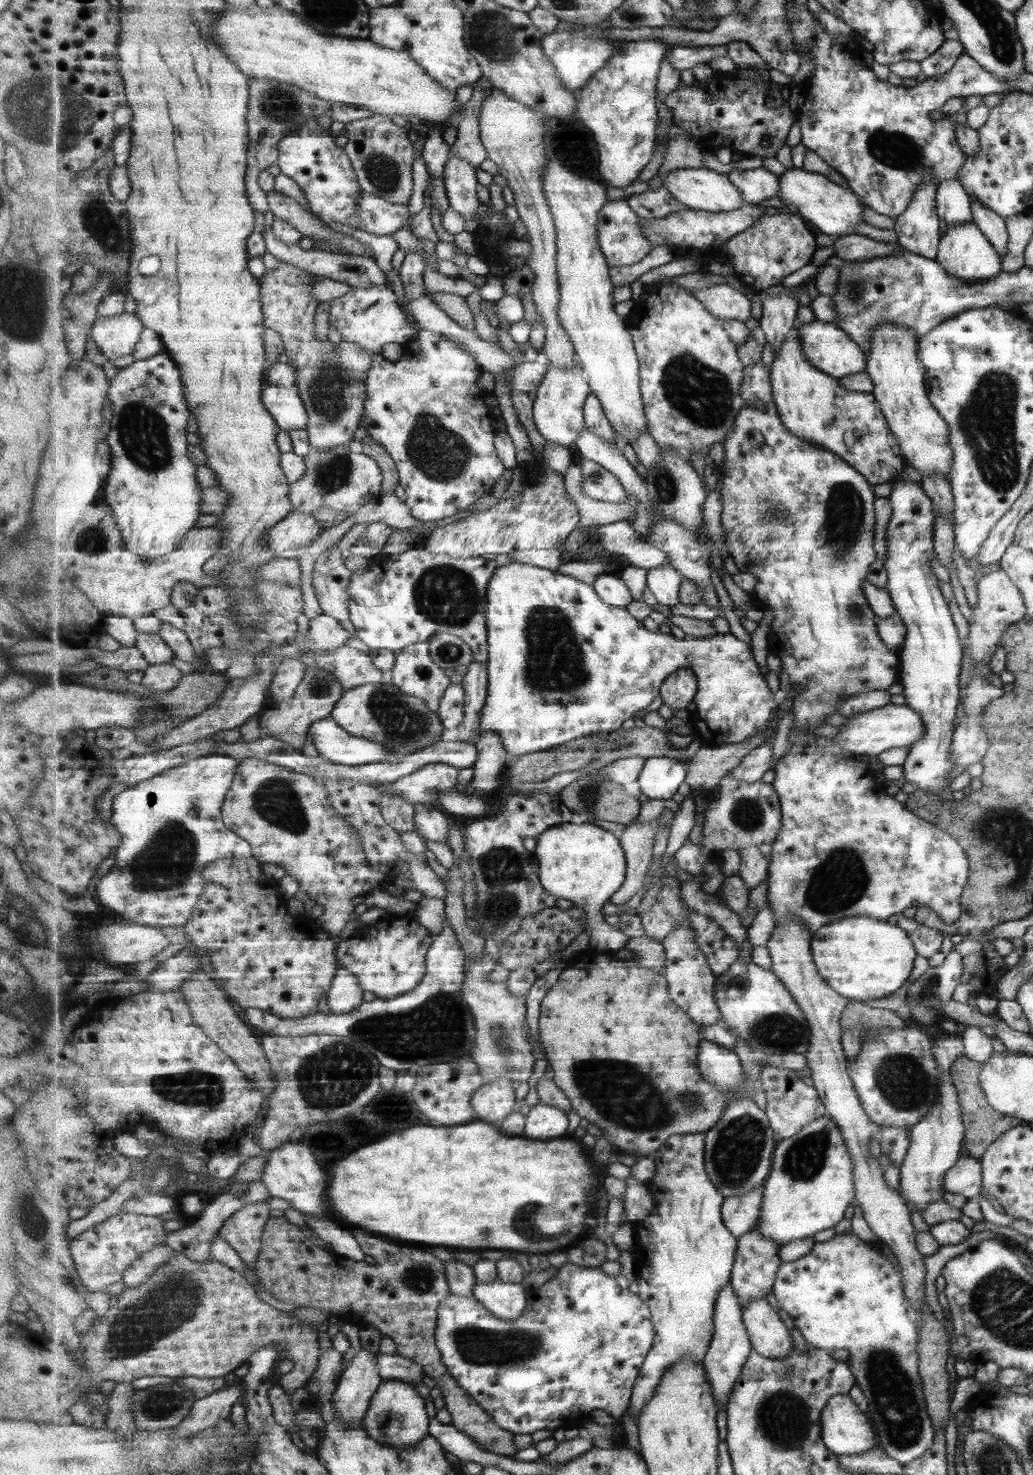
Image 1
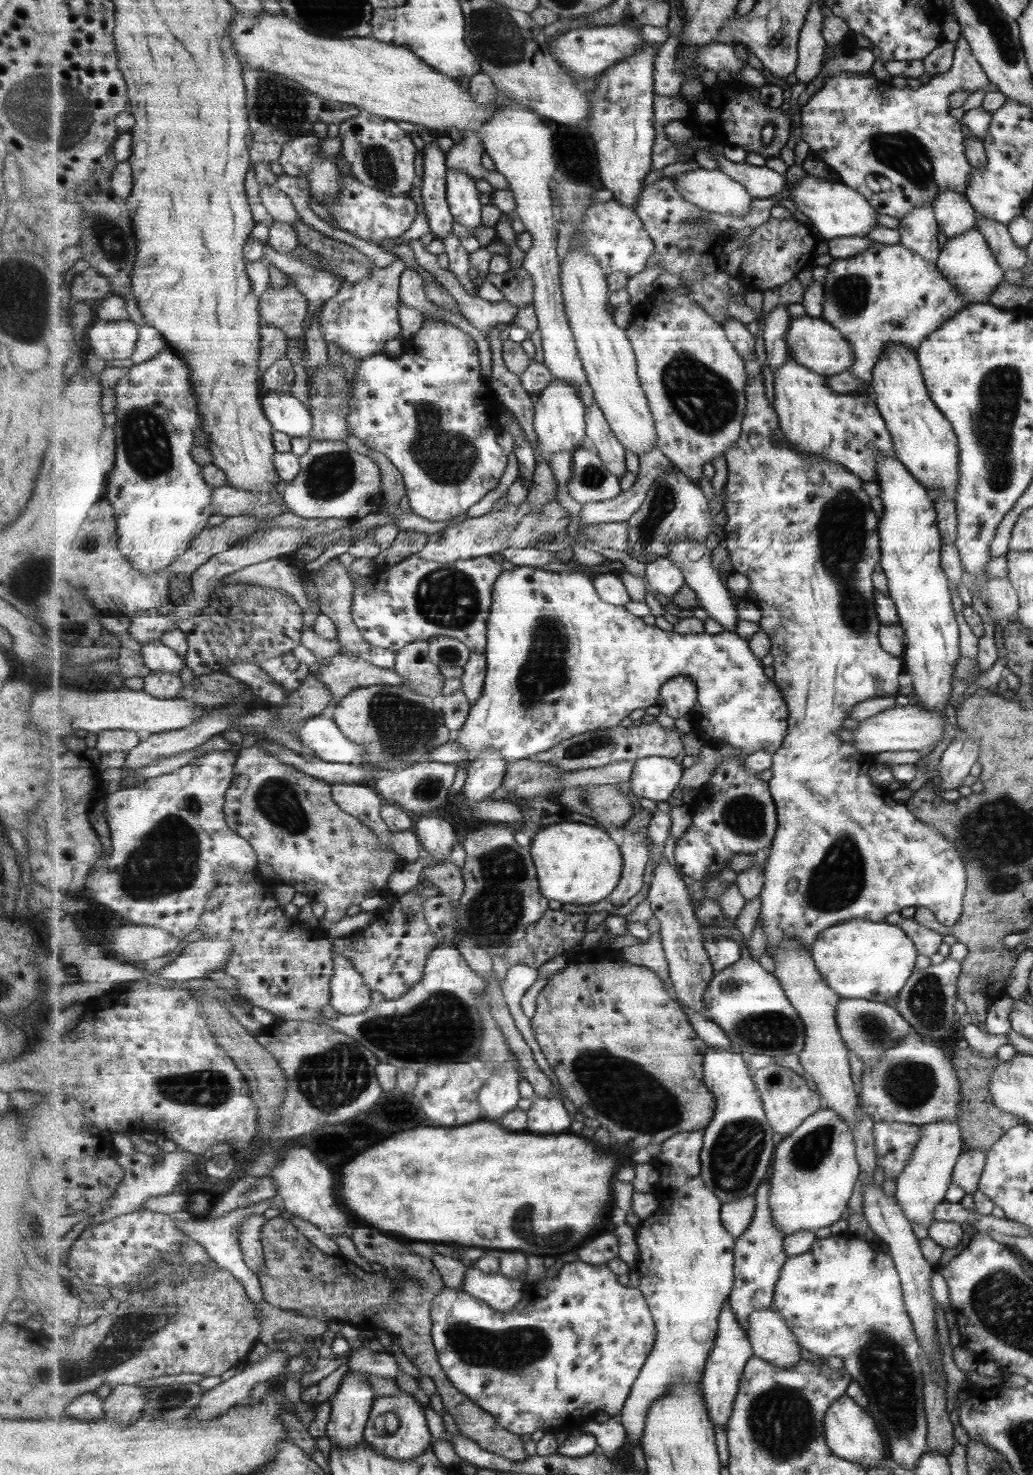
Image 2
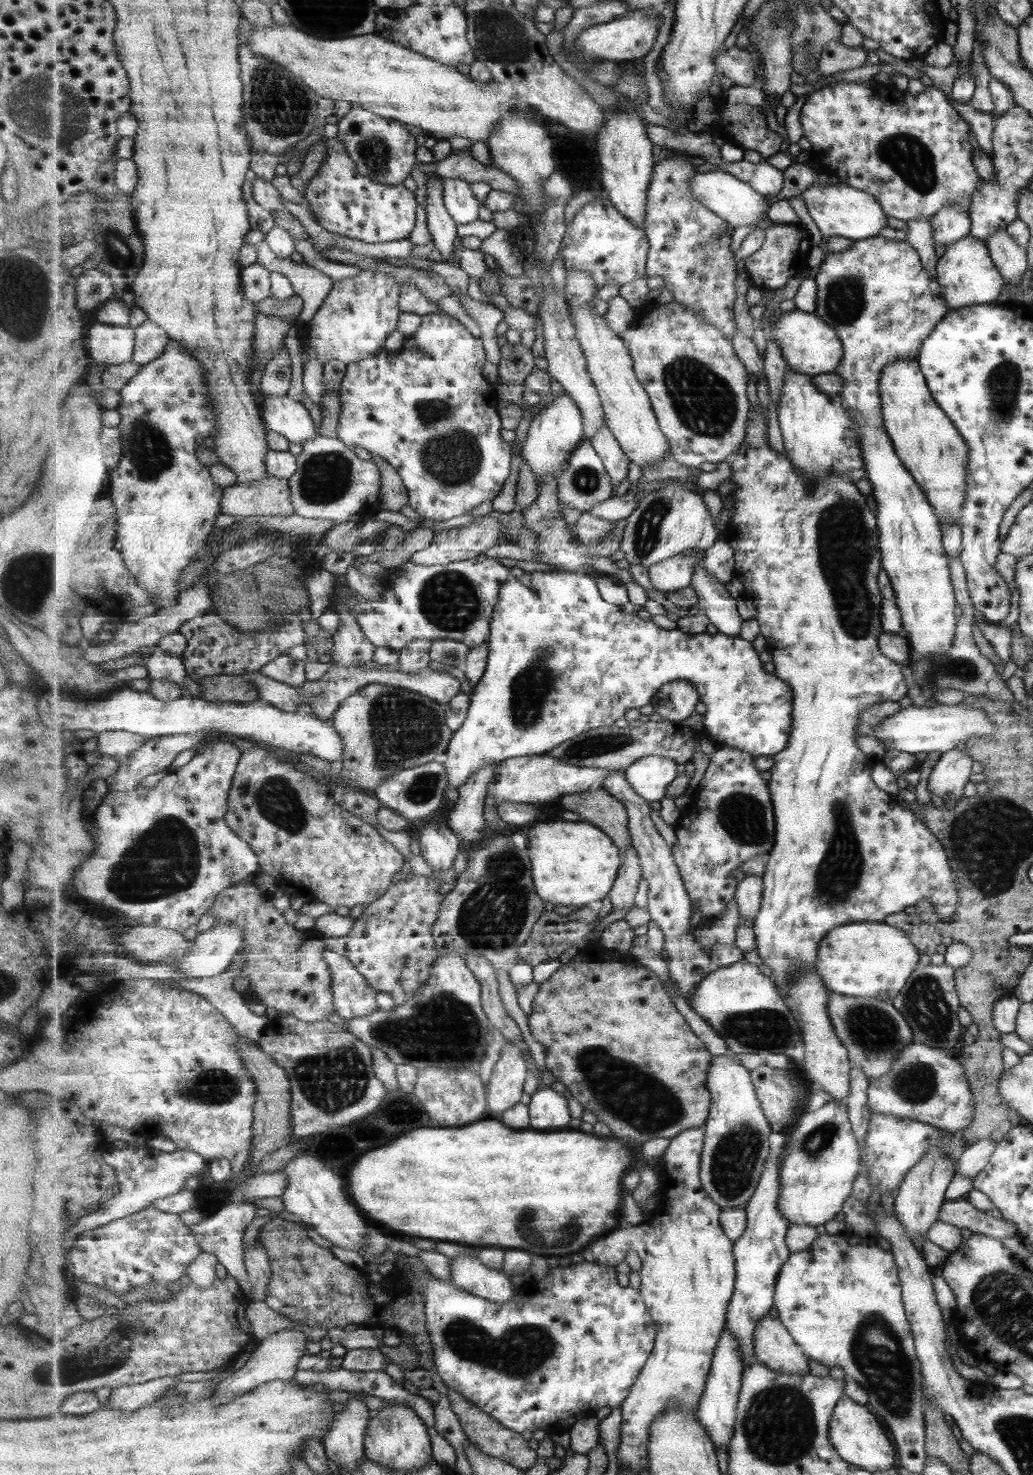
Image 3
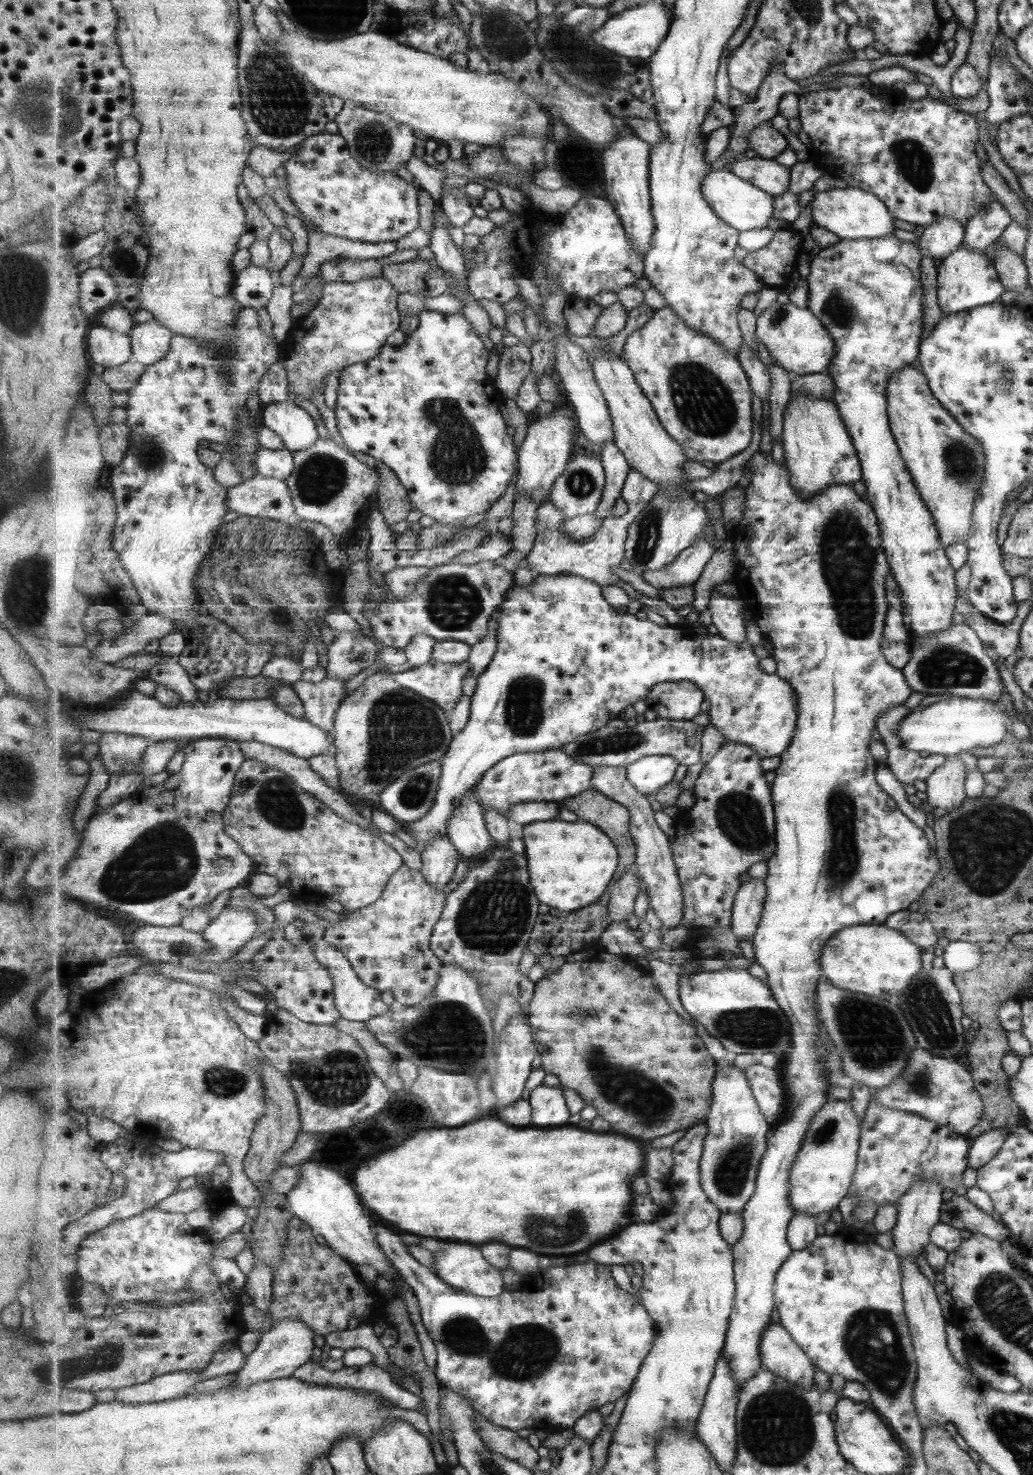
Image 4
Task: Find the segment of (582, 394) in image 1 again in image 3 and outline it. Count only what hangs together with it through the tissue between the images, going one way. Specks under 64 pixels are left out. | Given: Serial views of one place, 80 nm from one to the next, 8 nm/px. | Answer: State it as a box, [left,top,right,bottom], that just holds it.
[521,391,586,490]

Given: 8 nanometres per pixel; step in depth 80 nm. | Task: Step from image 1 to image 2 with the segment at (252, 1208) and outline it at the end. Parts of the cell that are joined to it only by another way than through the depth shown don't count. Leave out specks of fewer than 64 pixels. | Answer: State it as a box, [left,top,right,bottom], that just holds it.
[239,1214,268,1276]

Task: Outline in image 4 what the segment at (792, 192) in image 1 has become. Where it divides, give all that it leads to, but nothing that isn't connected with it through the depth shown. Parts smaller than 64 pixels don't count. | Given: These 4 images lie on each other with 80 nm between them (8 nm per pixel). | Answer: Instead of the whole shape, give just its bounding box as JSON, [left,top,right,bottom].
[810,187,894,239]

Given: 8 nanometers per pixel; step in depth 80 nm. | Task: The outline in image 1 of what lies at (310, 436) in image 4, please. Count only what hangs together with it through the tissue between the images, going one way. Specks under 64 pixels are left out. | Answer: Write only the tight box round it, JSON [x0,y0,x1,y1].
[263,384,310,431]

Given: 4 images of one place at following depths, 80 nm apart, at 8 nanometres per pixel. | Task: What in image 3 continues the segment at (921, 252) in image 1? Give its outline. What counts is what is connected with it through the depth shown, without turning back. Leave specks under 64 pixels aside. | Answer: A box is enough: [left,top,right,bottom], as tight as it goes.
[905,219,937,276]

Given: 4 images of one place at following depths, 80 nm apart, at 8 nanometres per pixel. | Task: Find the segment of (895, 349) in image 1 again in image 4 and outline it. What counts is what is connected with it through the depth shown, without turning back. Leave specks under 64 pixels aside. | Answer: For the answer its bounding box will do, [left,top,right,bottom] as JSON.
[886,364,985,546]

